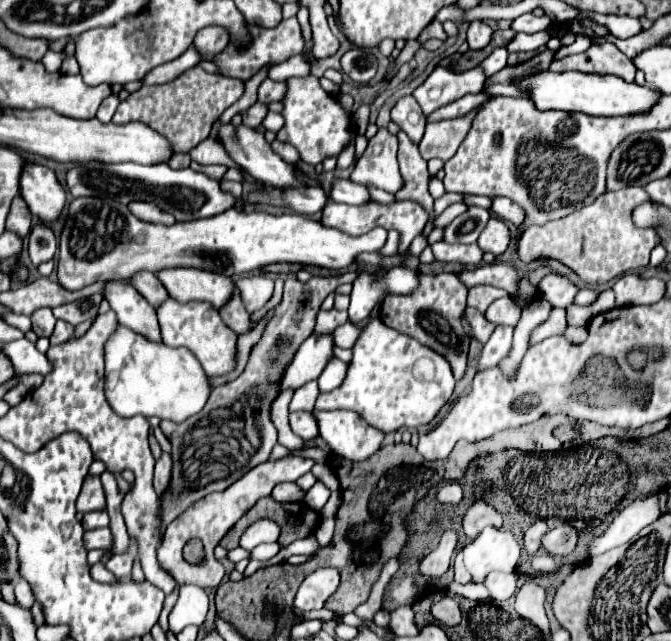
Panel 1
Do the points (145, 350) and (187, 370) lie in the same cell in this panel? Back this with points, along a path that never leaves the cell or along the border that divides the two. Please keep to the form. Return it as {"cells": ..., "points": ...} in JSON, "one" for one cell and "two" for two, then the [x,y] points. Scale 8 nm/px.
{"cells":"one","points":[[166,357]]}

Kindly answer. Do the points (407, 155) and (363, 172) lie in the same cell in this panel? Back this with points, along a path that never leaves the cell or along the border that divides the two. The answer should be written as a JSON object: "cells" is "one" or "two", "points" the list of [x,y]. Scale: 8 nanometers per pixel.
{"cells":"two","points":[[395,194],[403,186],[403,178],[397,161],[397,151],[399,148],[399,140],[397,135]]}

